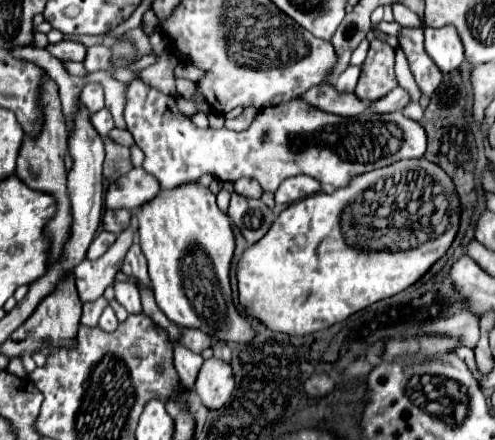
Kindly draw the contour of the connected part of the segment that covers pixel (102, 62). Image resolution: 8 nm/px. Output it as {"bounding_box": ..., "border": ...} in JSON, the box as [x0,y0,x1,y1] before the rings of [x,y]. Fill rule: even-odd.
{"bounding_box":[85,45,109,73],"border":[[[93,45],[87,49],[87,55],[85,55],[85,69],[87,73],[95,73],[95,71],[101,71],[101,69],[109,69],[109,49],[103,47],[103,45]]]}

